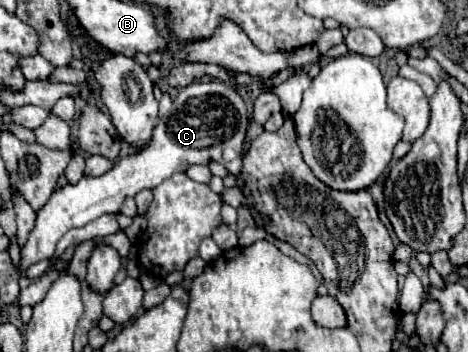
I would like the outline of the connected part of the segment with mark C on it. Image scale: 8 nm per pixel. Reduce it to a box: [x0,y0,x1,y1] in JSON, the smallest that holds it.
[19,82,249,270]

